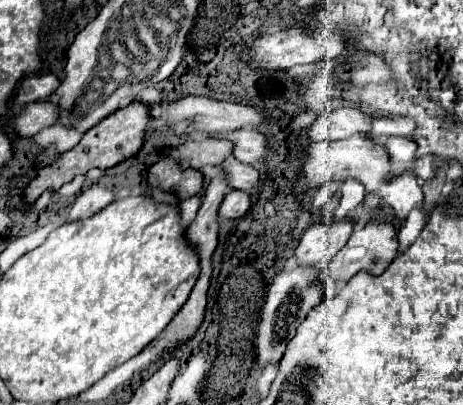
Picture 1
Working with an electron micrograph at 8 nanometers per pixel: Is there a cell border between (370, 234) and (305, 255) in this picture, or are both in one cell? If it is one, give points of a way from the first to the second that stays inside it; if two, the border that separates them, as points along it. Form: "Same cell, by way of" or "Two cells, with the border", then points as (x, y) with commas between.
Two cells, with the border (332, 259), (346, 246), (353, 229), (356, 227)

